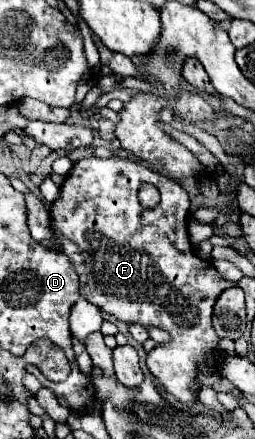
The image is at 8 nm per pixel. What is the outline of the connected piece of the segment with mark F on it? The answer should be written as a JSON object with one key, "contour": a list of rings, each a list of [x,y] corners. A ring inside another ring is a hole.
{"contour":[[[83,158],[73,164],[71,172],[67,174],[61,196],[53,202],[51,208],[51,222],[55,228],[59,250],[65,252],[75,272],[79,274],[81,294],[101,310],[113,314],[117,320],[121,318],[121,306],[127,306],[125,322],[139,322],[145,328],[157,326],[171,334],[169,342],[157,344],[147,354],[147,368],[149,372],[163,384],[163,388],[175,396],[181,404],[193,406],[197,394],[189,388],[191,382],[197,382],[201,368],[217,368],[221,364],[221,348],[219,336],[211,324],[211,310],[221,290],[235,286],[219,278],[211,262],[201,260],[189,242],[187,234],[187,218],[189,218],[189,196],[187,192],[173,180],[159,176],[159,172],[147,168],[141,162],[133,162],[127,158]],[[143,182],[151,182],[161,192],[161,202],[157,208],[147,210],[137,200],[137,190]]]}

